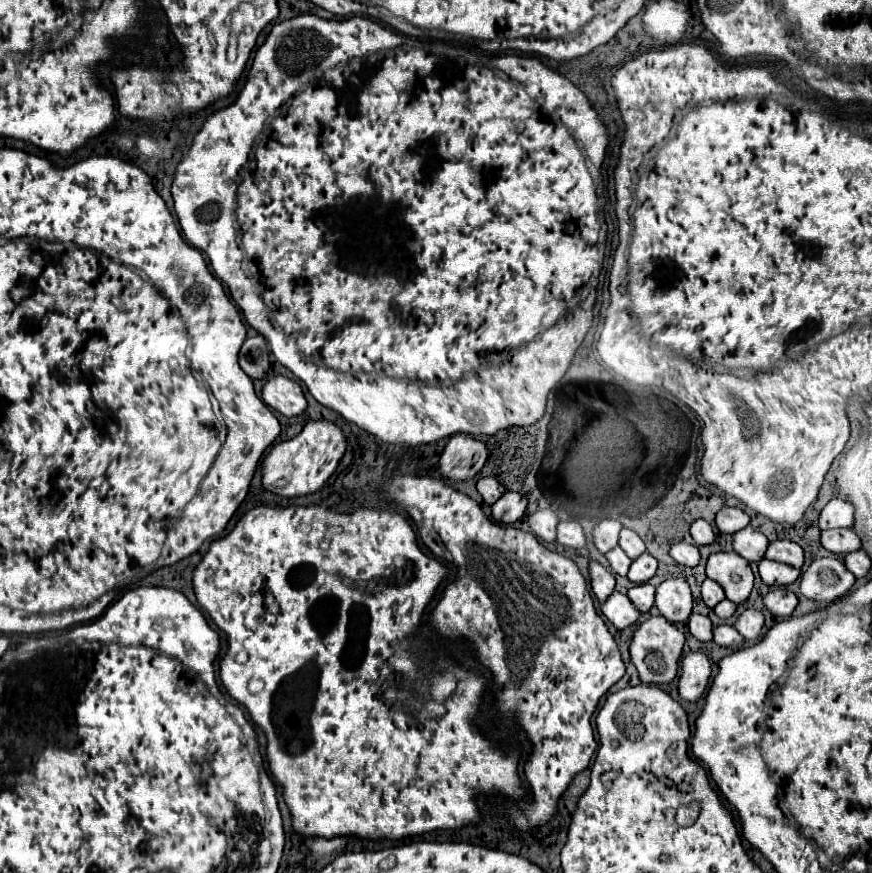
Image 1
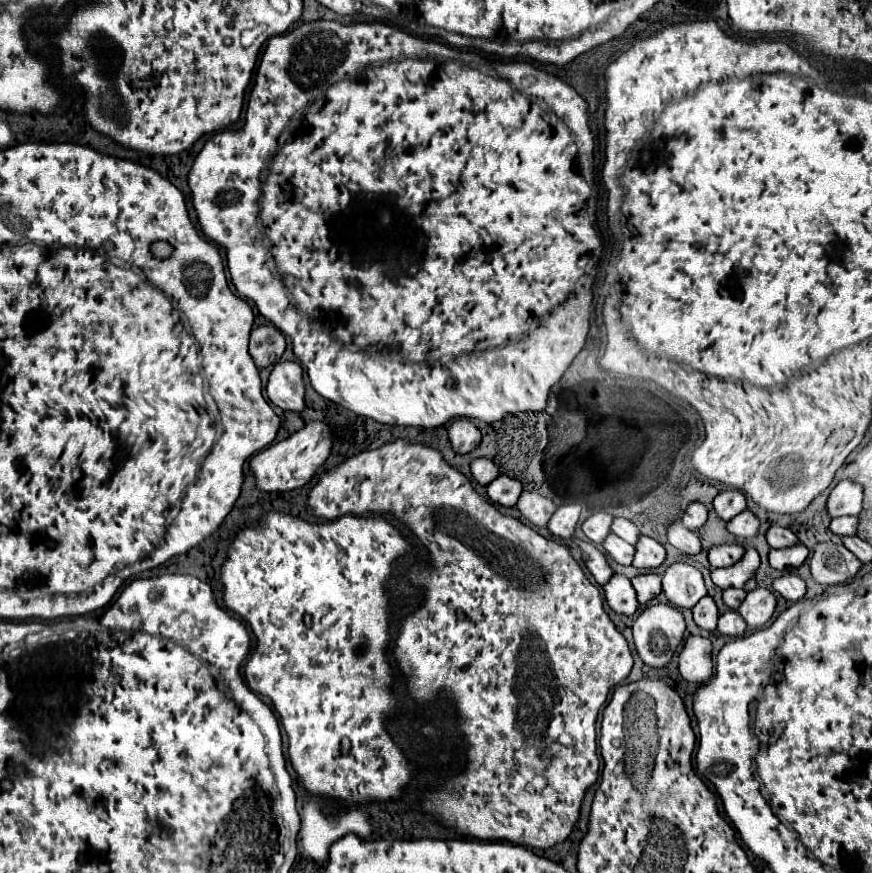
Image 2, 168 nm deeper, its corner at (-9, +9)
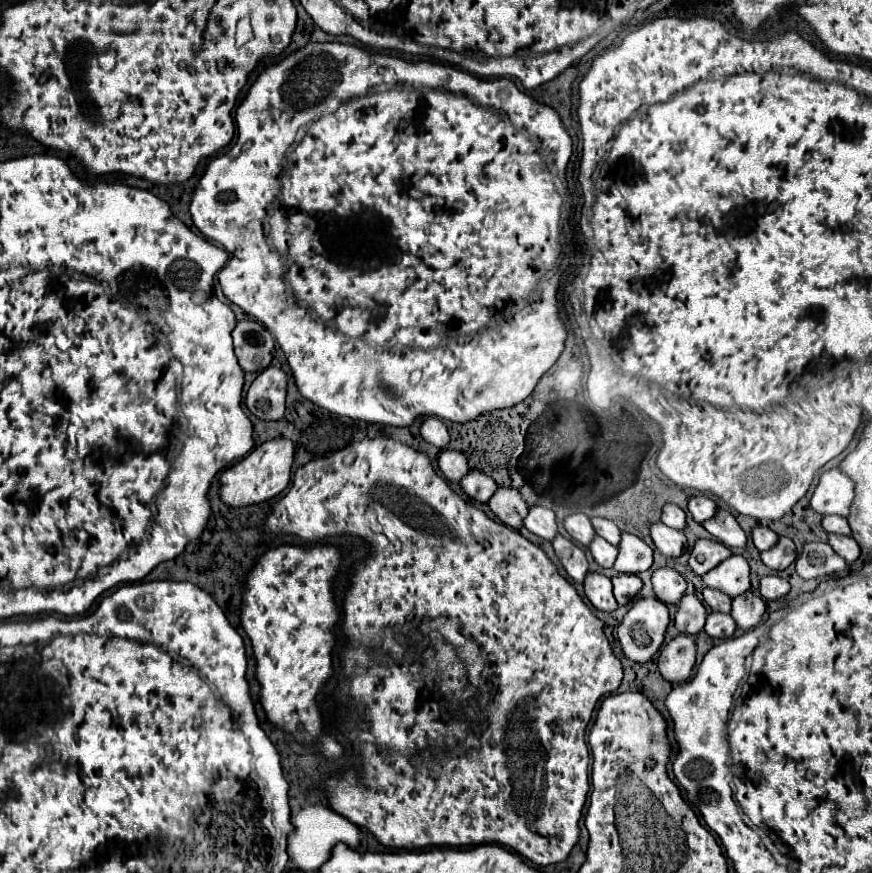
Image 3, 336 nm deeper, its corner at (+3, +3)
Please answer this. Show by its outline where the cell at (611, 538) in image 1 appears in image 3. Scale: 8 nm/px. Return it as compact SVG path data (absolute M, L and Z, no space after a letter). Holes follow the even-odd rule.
M576 513L576 515L566 517L566 519L564 519L564 527L566 527L566 531L570 533L570 537L576 539L576 541L578 541L580 545L584 545L584 547L588 547L590 541L596 537L590 519L588 519L584 513Z

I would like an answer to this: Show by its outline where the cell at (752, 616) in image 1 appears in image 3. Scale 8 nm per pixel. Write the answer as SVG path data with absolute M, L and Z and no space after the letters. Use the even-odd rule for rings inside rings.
M746 591L746 593L732 599L730 615L734 617L736 625L746 631L746 629L752 629L760 623L764 611L766 611L764 601L758 595L754 595L752 591Z

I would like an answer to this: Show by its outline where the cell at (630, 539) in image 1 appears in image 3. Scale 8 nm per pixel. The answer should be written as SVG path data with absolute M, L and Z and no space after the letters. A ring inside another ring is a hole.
M594 517L592 519L592 525L594 525L594 531L604 537L608 543L612 545L618 545L620 541L620 529L616 527L616 523L612 523L610 519L600 519L600 517Z

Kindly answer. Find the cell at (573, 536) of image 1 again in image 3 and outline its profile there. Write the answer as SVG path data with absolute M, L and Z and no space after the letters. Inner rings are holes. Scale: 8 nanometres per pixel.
M530 507L530 513L524 519L524 527L546 541L552 541L558 535L556 513L546 507Z

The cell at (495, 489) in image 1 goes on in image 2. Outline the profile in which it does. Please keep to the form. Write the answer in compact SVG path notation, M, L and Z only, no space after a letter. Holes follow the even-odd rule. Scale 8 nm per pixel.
M484 457L474 459L470 463L470 473L482 485L486 485L486 483L490 483L490 479L496 479L498 477L498 469L494 467L494 463L490 459L484 459Z

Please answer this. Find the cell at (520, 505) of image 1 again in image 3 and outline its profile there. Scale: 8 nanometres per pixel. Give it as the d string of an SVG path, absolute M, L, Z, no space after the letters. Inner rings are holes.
M470 471L464 479L462 479L462 489L468 493L468 497L470 499L476 499L476 501L480 501L480 503L488 503L490 501L490 497L496 493L496 489L498 489L498 485L490 479L490 477L486 477L484 473L480 473L480 471Z

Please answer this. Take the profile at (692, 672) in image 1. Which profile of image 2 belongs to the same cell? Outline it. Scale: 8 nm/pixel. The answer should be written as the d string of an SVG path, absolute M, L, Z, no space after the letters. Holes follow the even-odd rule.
M692 635L678 655L678 671L686 681L704 683L712 675L712 643L706 637Z

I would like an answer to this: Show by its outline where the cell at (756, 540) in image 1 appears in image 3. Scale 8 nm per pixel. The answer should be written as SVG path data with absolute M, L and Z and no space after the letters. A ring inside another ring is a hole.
M720 509L710 521L704 523L704 529L714 535L720 543L726 547L744 547L746 545L746 535L732 517L732 513Z

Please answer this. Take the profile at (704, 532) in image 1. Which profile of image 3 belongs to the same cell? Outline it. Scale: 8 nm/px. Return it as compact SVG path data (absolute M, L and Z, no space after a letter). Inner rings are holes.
M664 505L660 521L672 529L684 529L686 527L686 513L678 505Z

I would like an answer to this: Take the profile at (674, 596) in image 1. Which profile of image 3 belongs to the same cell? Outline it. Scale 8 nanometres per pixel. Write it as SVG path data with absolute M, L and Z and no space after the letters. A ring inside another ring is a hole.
M670 567L656 569L652 573L652 585L654 585L654 595L662 599L662 603L666 605L678 605L686 593L684 577Z

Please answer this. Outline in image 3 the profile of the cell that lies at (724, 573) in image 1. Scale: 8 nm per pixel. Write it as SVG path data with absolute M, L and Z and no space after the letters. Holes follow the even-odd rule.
M698 539L690 553L688 565L692 567L692 571L696 575L704 575L710 569L714 569L716 565L720 565L724 559L728 559L730 555L732 555L732 551L722 543L710 541L710 539Z

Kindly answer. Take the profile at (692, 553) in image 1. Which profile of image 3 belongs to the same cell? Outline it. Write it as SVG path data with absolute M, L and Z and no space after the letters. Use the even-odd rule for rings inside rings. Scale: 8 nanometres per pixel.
M654 523L650 527L650 537L656 549L666 557L680 557L686 549L686 537L678 529L670 529L664 523Z

